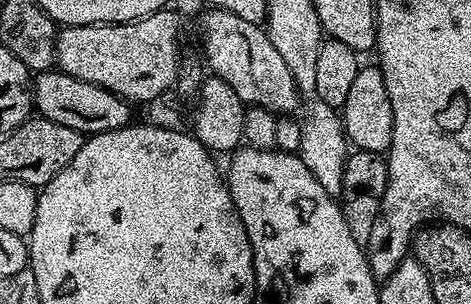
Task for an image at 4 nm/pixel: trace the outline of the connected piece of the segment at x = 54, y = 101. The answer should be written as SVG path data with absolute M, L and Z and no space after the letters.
M59 69L42 71L35 76L32 85L32 102L35 110L43 118L58 121L58 125L70 125L70 129L79 131L85 136L126 127L133 118L133 108L128 100L119 99L114 93L90 85L78 77L70 77Z

